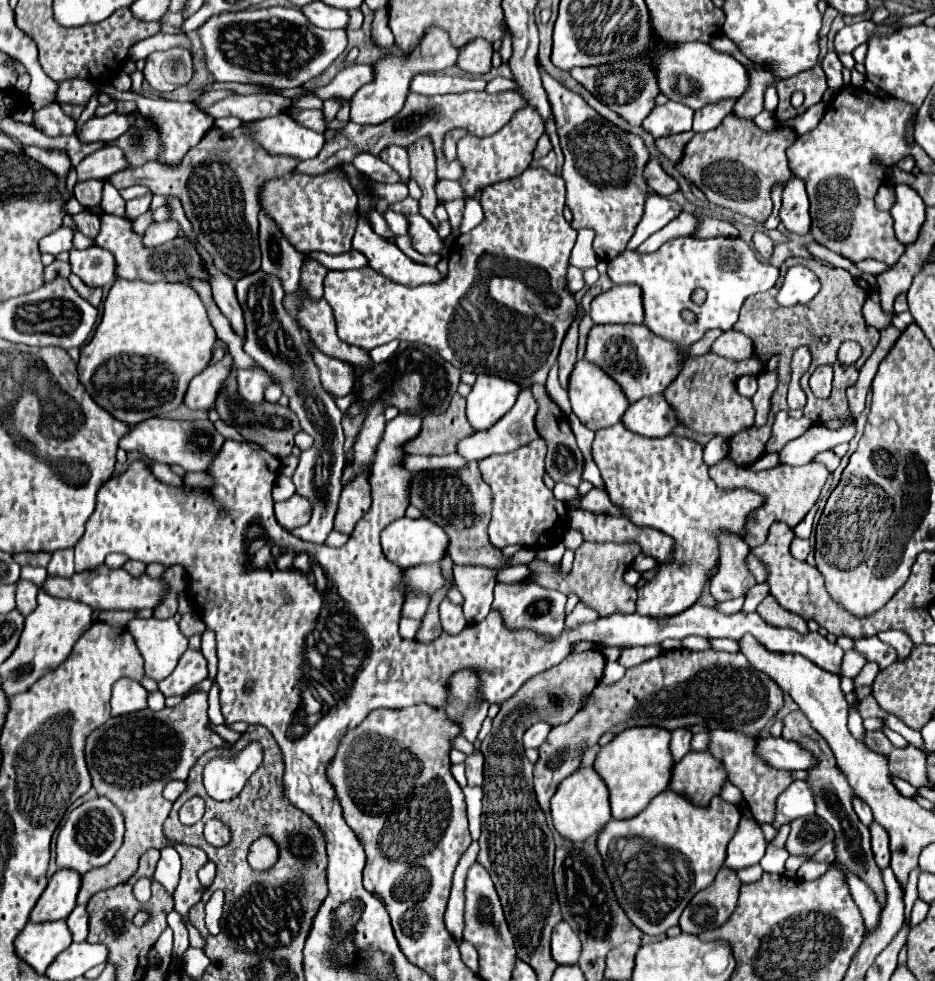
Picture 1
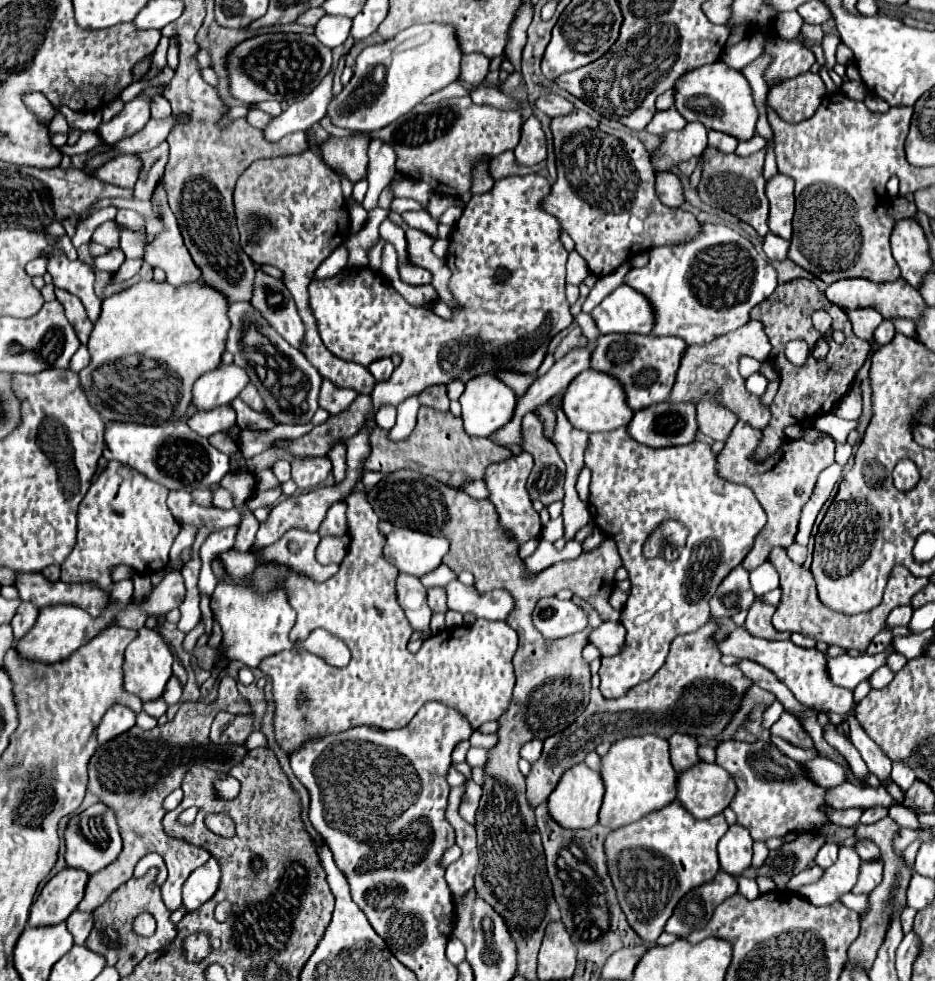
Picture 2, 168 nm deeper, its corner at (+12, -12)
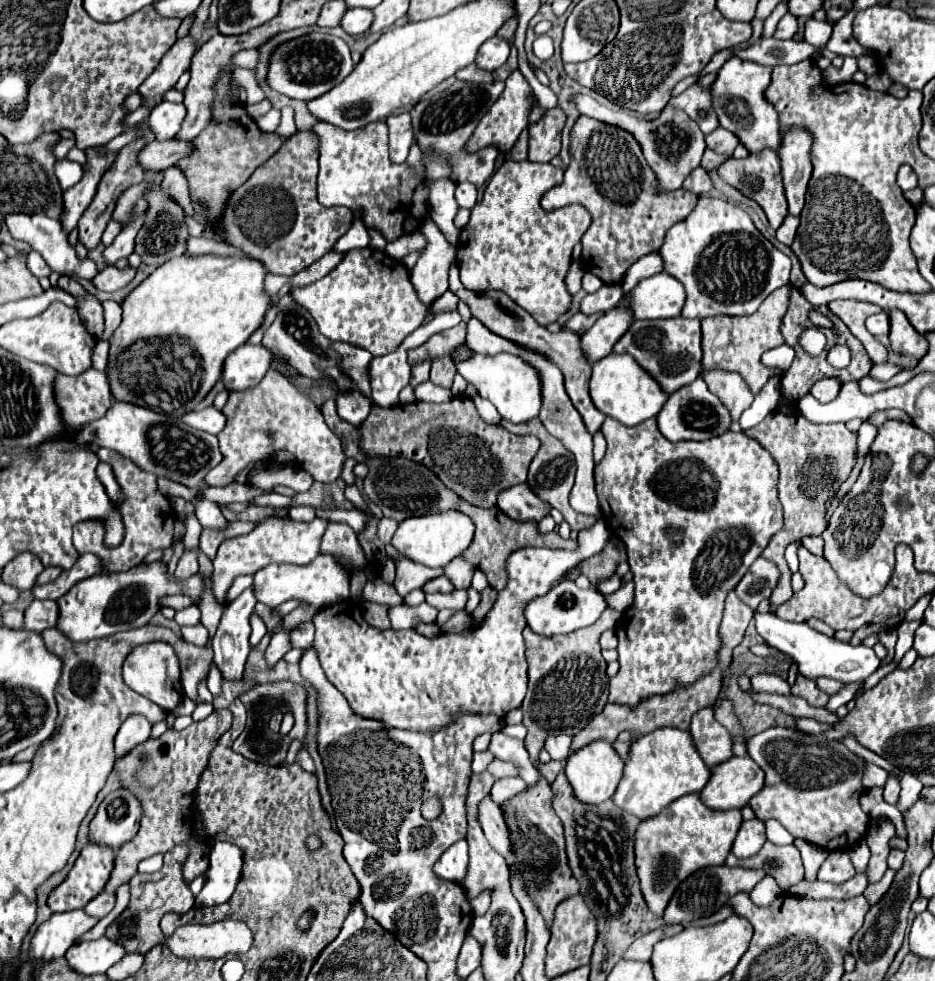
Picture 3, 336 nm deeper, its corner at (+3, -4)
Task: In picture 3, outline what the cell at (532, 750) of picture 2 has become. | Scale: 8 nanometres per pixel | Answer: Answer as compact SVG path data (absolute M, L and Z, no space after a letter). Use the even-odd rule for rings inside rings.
M570 734L548 736L548 740L544 742L544 750L552 756L552 760L560 760L560 758L566 758L568 756L570 742L572 742L572 736Z

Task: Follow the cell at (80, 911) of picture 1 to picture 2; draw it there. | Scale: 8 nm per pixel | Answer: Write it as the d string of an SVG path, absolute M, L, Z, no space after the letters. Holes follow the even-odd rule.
M75 910L69 918L67 918L67 928L75 938L75 944L83 944L93 928L93 912L79 912Z

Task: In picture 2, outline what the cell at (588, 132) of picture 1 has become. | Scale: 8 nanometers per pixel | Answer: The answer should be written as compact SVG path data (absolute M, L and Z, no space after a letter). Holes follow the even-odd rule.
M581 110L571 116L553 118L551 130L555 138L557 180L541 206L563 224L563 230L573 238L575 250L583 256L593 276L607 276L635 254L647 252L655 246L683 242L699 232L699 220L691 212L661 204L655 192L655 172L651 172L649 152L635 136L625 130L605 126Z

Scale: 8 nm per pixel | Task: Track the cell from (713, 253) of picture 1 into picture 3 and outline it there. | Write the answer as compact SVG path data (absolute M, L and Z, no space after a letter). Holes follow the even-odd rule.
M700 198L692 214L674 224L664 238L660 248L664 260L664 272L684 284L686 302L682 308L684 318L704 320L708 316L750 316L774 290L790 282L790 258L782 254L770 240L766 240L752 224L750 216L738 206L728 204L720 198Z

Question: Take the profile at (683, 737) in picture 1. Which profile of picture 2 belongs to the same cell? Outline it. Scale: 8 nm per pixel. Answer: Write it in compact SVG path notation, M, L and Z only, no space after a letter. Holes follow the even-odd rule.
M675 734L669 738L669 744L671 744L671 762L673 762L673 768L677 772L685 772L689 770L691 766L695 766L699 760L697 756L697 738L695 736L689 736L689 734Z

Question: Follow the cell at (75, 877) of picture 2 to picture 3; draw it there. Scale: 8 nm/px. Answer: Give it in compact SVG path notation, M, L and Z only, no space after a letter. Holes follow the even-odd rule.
M86 844L66 880L50 892L48 908L52 912L84 908L96 894L104 890L104 884L112 872L112 862L114 852L110 848Z

